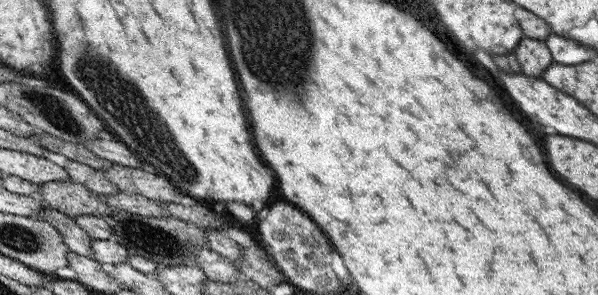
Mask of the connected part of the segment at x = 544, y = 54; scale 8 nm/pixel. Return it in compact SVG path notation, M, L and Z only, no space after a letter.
M522 38L513 50L521 73L532 79L541 79L540 74L553 62L545 44L537 39Z

